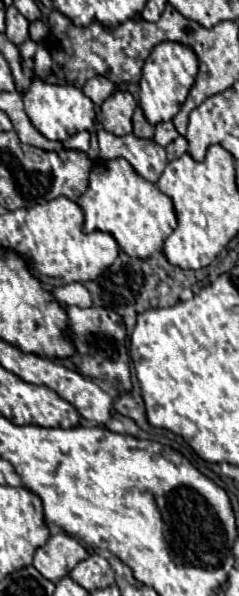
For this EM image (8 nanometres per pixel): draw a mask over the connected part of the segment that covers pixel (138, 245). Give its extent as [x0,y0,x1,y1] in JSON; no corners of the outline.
[77,157,177,259]

